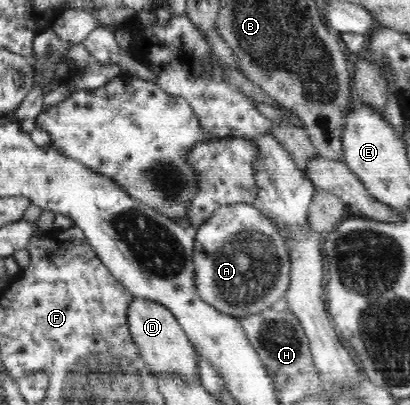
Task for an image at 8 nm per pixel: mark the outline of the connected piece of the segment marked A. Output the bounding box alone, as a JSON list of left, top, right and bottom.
[192,204,290,317]

